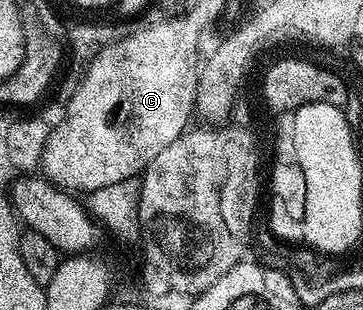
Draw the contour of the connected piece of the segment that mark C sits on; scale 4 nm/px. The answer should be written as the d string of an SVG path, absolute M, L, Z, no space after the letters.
M184 24L165 25L165 29L133 37L125 46L109 48L108 52L104 52L104 56L100 56L100 60L96 60L96 68L87 68L80 76L84 85L77 93L76 100L72 100L72 107L62 112L64 121L51 129L45 148L38 159L38 164L44 167L42 169L44 179L55 184L58 188L63 188L65 192L87 194L98 190L101 186L111 186L114 182L122 182L122 178L134 176L134 162L146 162L146 158L151 158L151 160L158 158L158 154L162 154L162 150L166 150L166 146L170 142L174 142L174 138L178 138L186 131L193 119L194 109L198 104L198 99L196 99L198 89L196 86L196 70L192 66L192 56L192 36L188 36L188 28L184 28Z

